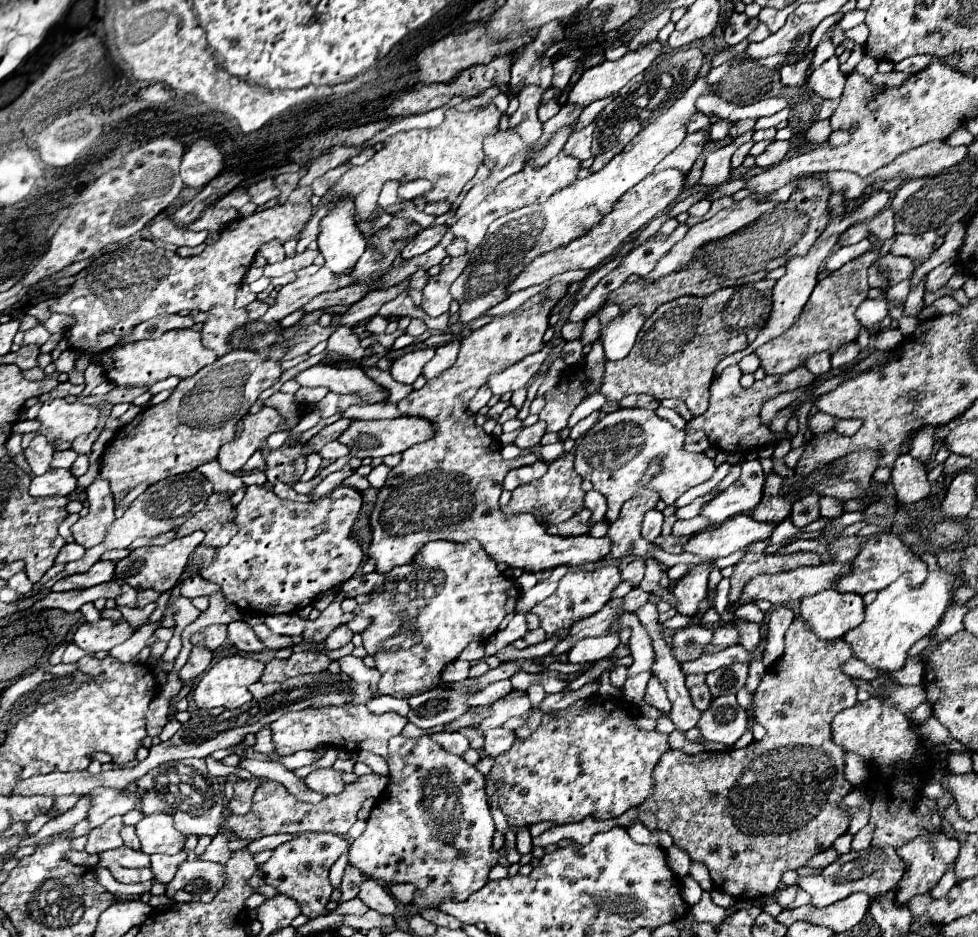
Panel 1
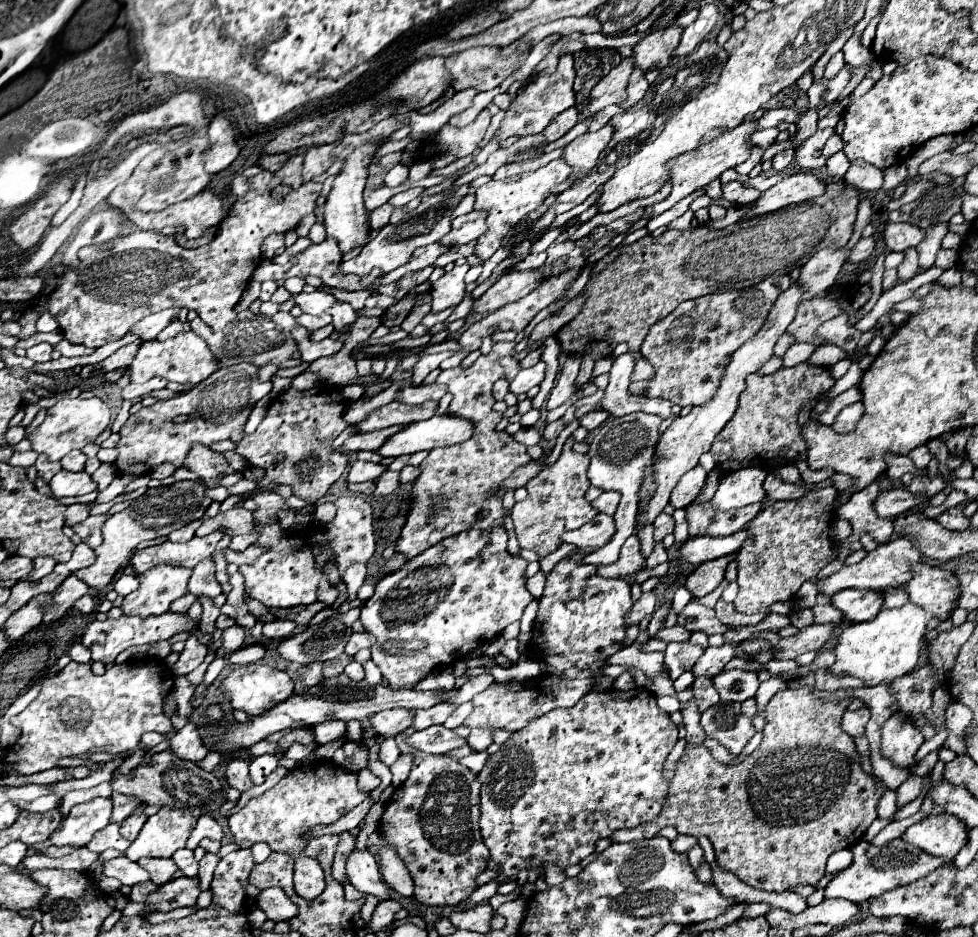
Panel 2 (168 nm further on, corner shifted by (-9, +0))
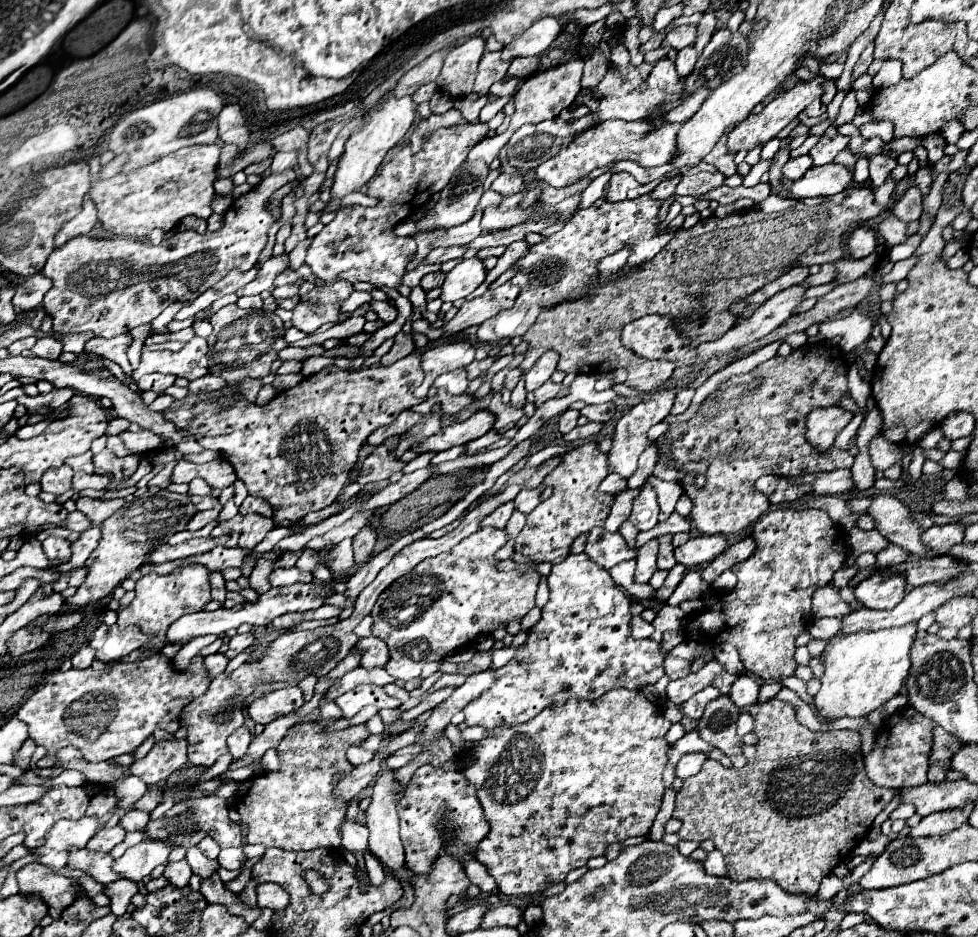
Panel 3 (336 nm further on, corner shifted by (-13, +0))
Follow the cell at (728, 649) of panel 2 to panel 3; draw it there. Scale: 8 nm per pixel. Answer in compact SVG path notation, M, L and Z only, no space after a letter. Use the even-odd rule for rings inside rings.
M712 660L712 662L708 662L700 672L688 674L688 676L684 676L684 678L680 678L680 680L672 680L672 682L668 684L668 688L666 688L666 696L668 696L670 702L674 702L676 706L680 706L680 704L686 702L690 696L694 696L698 690L706 688L706 686L712 682L712 678L716 678L716 676L722 674L722 672L724 672L722 664L718 664L716 660Z

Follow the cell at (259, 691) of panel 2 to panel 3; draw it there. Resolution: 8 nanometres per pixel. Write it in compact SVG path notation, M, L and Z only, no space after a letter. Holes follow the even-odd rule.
M288 686L270 692L268 696L252 702L248 706L248 714L256 724L270 724L280 716L286 716L290 712L296 712L298 708L304 706L302 690L298 686Z

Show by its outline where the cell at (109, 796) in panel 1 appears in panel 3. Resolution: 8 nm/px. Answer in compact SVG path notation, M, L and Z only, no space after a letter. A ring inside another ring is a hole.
M80 818L80 820L58 820L46 834L46 842L40 848L30 850L38 856L40 864L64 868L68 862L68 848L84 848L86 842L102 828L100 818Z

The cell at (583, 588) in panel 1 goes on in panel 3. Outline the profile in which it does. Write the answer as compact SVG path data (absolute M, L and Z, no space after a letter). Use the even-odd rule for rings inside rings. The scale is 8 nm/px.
M570 554L570 558L564 562L554 564L548 576L548 588L550 600L542 608L540 622L528 630L526 642L516 650L516 656L506 666L496 670L496 682L464 708L466 726L482 726L492 730L500 724L522 724L544 708L568 702L568 698L594 700L606 694L610 688L640 690L656 684L664 676L664 668L660 668L664 660L660 654L660 644L632 638L630 596L626 596L624 590L614 584L604 568L590 562L586 554Z

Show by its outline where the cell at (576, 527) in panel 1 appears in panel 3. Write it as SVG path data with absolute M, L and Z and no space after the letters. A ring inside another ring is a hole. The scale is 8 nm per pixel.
M604 528L590 530L588 544L586 544L584 552L588 554L588 558L594 564L602 566L604 570L610 570L612 566L616 566L624 560L636 558L636 550L626 544L626 540L622 538L620 532L610 534Z

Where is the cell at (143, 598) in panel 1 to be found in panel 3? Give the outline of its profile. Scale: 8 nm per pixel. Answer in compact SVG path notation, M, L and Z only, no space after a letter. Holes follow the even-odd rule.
M186 566L180 570L174 570L168 576L158 576L154 572L142 576L136 582L136 598L132 604L118 614L118 626L140 626L142 632L150 634L150 642L142 646L140 650L156 650L160 652L168 642L166 642L166 630L174 620L178 620L184 614L200 612L204 606L210 602L210 582L208 582L208 568L206 566Z

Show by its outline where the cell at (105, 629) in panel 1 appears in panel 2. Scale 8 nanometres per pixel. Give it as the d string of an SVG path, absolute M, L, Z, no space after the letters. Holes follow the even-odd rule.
M160 614L154 618L138 618L138 616L120 616L118 620L94 620L86 634L82 636L82 644L86 648L92 650L92 660L100 660L100 662L114 662L116 656L130 648L130 646L142 646L142 644L152 644L152 642L160 642L160 640L168 640L170 636L178 634L178 632L188 632L192 628L198 628L198 624L188 616L188 614Z

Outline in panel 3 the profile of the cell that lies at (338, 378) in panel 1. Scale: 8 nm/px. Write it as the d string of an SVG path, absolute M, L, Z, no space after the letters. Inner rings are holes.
M458 368L454 372L446 372L442 376L438 376L438 380L434 382L436 388L446 388L450 394L462 394L468 388L468 378L466 378L466 370Z

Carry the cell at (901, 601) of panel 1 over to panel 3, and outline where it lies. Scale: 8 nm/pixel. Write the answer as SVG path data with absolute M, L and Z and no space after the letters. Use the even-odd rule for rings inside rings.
M910 622L906 626L874 630L874 632L860 630L858 634L846 634L846 638L834 638L832 642L828 642L820 658L820 662L824 664L824 674L820 678L822 686L814 696L814 708L818 710L818 714L824 720L838 720L842 716L862 718L862 716L868 716L872 710L880 708L882 704L886 704L888 700L892 700L900 692L904 678L908 676L910 646L914 638L916 638L916 622Z

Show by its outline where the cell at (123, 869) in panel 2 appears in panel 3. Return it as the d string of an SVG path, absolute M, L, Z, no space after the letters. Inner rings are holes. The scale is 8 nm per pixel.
M74 848L70 850L68 868L70 870L82 870L88 876L92 876L100 884L110 884L118 880L118 874L112 872L112 856L104 852L92 852L88 848Z

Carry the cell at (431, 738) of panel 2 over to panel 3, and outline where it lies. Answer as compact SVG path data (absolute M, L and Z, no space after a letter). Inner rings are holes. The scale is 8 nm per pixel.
M406 746L406 748L400 748L400 750L396 750L388 760L386 760L386 766L390 768L390 770L398 770L398 768L402 768L404 764L408 764L418 752L420 752L422 748L420 746Z

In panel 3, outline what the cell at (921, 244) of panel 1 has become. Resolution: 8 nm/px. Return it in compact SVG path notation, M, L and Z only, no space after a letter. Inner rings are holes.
M890 214L888 218L884 218L878 224L878 234L884 236L888 246L902 244L902 242L906 242L906 222L902 222L894 214Z

